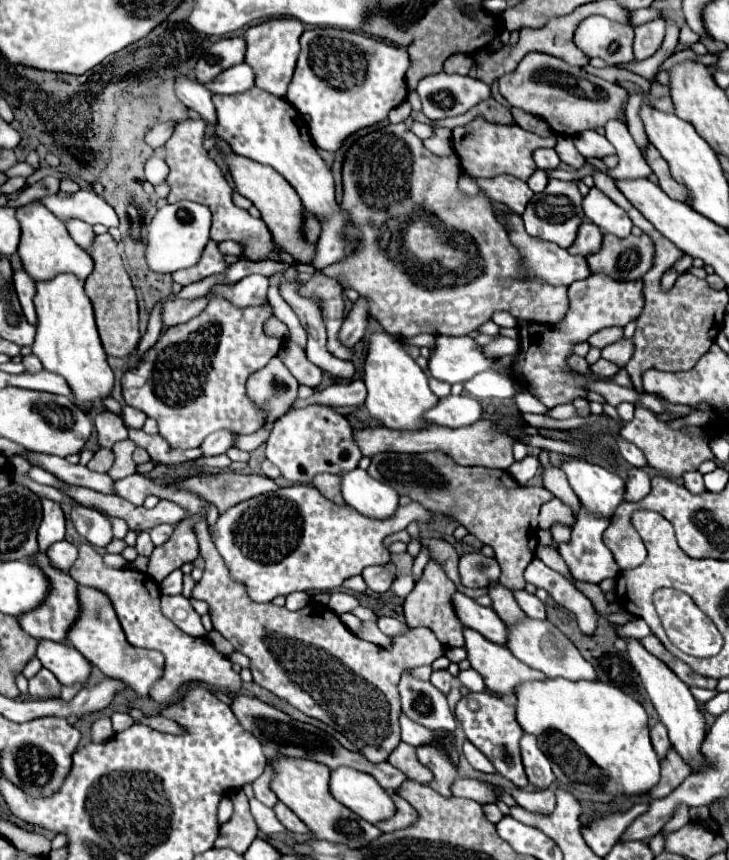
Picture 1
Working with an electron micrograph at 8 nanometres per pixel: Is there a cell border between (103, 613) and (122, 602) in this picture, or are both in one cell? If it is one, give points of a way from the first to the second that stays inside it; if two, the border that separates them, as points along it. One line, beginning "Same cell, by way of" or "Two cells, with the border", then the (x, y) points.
Two cells, with the border (79, 586), (99, 589), (104, 593), (110, 600), (110, 603), (112, 603), (112, 607), (120, 620), (120, 625), (130, 644)

